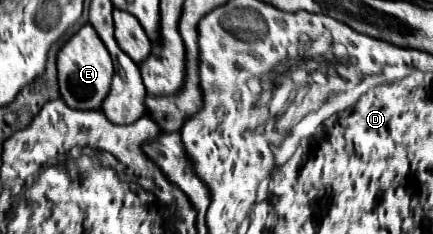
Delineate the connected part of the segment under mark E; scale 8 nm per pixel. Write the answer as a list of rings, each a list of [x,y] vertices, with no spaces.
[[[84,25],[76,35],[72,35],[58,53],[58,89],[60,97],[64,97],[64,103],[72,109],[100,109],[104,97],[110,91],[112,75],[114,67],[110,53],[90,25]]]

